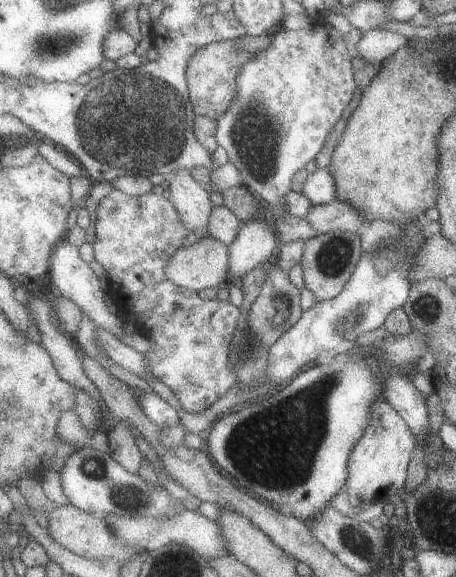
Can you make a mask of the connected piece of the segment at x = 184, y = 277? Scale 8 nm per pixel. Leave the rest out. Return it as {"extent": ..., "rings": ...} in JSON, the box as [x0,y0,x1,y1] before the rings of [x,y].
{"extent":[167,237,229,291],"rings":[[[211,237],[177,250],[167,266],[167,274],[177,286],[200,291],[227,284],[229,268],[229,246]]]}

